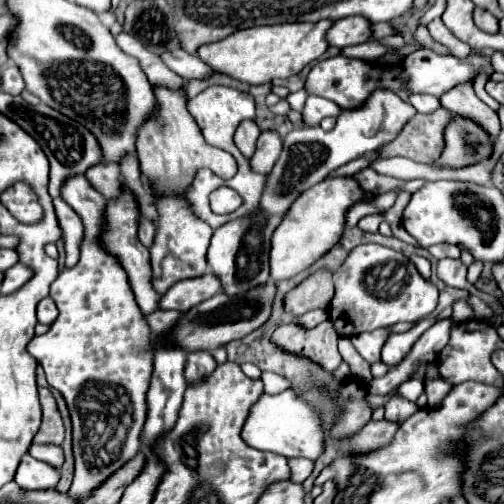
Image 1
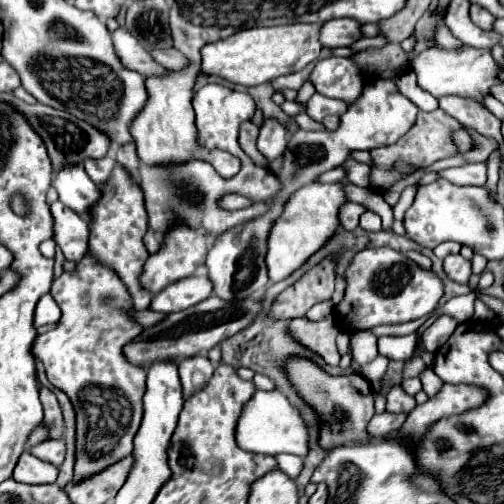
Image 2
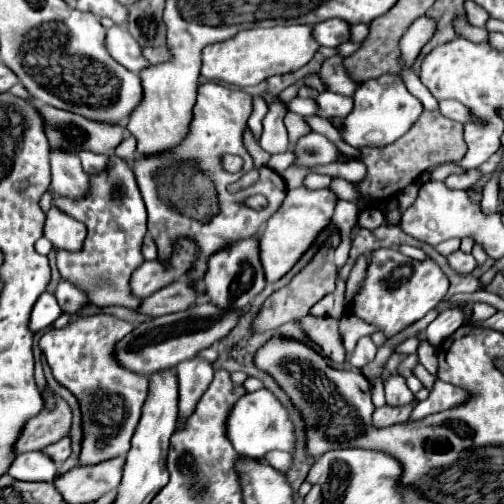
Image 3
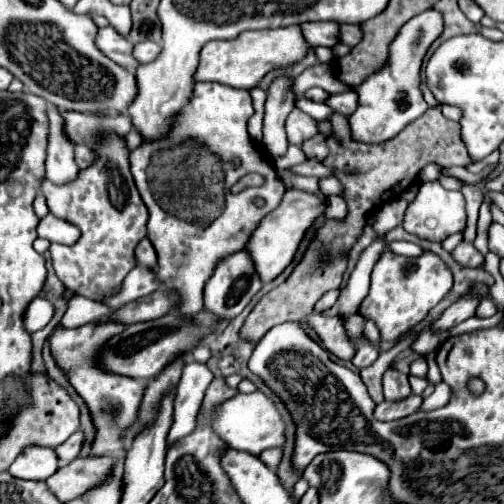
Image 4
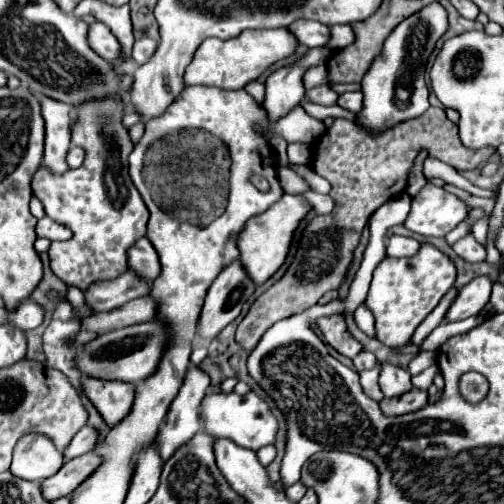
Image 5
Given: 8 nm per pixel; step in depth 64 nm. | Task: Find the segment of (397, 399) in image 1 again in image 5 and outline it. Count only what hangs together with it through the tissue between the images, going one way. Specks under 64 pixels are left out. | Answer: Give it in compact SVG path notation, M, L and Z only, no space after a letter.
M382 362L380 364L380 390L384 392L384 396L400 396L404 392L408 392L412 388L412 382L410 382L410 372L400 368L400 366L394 366L394 364L388 364L388 362Z

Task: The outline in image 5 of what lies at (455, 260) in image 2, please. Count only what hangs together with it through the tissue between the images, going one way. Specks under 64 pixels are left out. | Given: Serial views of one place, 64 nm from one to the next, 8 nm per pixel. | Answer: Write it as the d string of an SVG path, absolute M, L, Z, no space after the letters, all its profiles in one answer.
M472 232L466 234L464 238L460 238L452 248L456 250L458 256L462 256L468 262L482 262L482 260L486 260L486 248L474 238Z

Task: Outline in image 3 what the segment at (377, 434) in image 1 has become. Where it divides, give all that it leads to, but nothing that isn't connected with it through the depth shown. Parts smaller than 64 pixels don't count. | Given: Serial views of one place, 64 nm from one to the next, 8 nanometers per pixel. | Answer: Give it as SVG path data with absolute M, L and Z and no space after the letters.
M414 400L412 404L404 404L404 406L388 406L388 404L384 404L384 406L374 410L374 422L378 426L392 426L392 424L406 422L416 404L418 404L418 400Z

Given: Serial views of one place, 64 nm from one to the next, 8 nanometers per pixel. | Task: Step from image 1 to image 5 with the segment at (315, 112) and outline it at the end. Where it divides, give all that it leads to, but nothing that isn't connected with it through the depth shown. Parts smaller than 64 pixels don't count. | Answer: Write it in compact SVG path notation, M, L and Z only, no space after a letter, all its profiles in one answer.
M346 92L346 94L342 94L342 96L340 96L338 104L340 104L342 108L346 108L346 110L352 110L352 112L360 112L360 110L364 108L362 100L364 100L362 92Z

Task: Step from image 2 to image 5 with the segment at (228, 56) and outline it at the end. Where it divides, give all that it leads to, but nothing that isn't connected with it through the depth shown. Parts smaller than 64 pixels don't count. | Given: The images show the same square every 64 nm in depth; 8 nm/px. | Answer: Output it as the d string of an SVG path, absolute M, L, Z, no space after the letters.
M274 28L274 30L244 30L240 36L230 40L220 38L208 38L204 40L190 66L184 72L184 84L186 86L214 86L224 90L238 90L244 88L250 80L256 80L270 64L286 58L296 48L296 38L286 28Z

